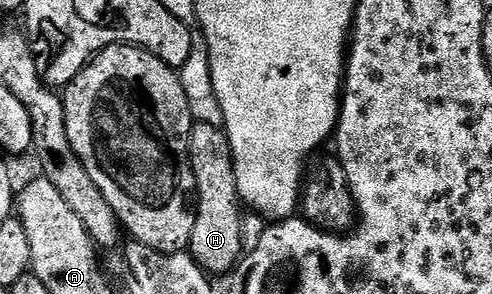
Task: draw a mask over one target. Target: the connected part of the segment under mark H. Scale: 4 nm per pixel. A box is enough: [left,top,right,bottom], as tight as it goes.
[189,123,245,276]

